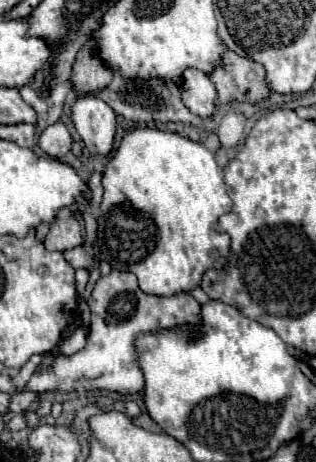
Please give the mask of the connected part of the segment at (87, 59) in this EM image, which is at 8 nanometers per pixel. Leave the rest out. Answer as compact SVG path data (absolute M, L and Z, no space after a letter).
M91 41L85 49L81 49L73 63L71 81L79 95L97 95L113 79L113 71L95 57L93 47L95 43Z

